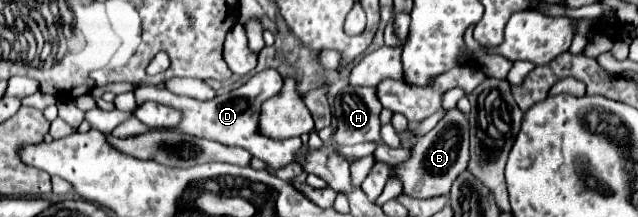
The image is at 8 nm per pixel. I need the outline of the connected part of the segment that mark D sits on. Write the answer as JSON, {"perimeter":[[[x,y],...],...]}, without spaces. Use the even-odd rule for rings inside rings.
{"perimeter":[[[263,70],[263,72],[255,74],[249,82],[239,86],[237,90],[217,94],[213,100],[207,100],[207,102],[187,98],[187,96],[175,96],[167,88],[157,88],[157,86],[137,88],[135,100],[137,100],[137,106],[141,106],[145,102],[159,102],[163,106],[179,110],[181,112],[181,122],[177,124],[179,132],[199,136],[199,138],[207,138],[207,140],[217,140],[219,144],[225,144],[225,146],[243,148],[251,156],[263,160],[267,164],[267,168],[275,172],[275,170],[291,164],[297,158],[297,152],[301,150],[301,138],[265,140],[265,136],[261,136],[257,132],[257,112],[261,108],[261,102],[275,96],[281,90],[281,86],[283,86],[283,80],[281,80],[277,70]]]}

